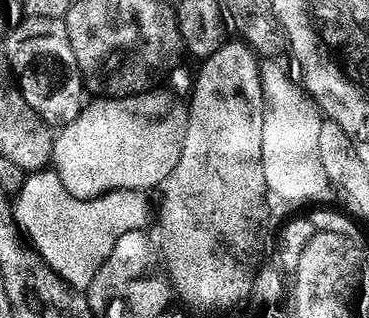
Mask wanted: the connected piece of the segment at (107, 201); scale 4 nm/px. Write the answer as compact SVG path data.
M45 169L25 178L18 192L18 215L21 220L28 219L26 235L29 240L36 239L32 241L40 256L70 286L86 289L94 281L94 273L110 257L114 241L122 233L142 231L149 226L148 197L142 191L110 191L99 199L78 200L63 188L54 170Z

